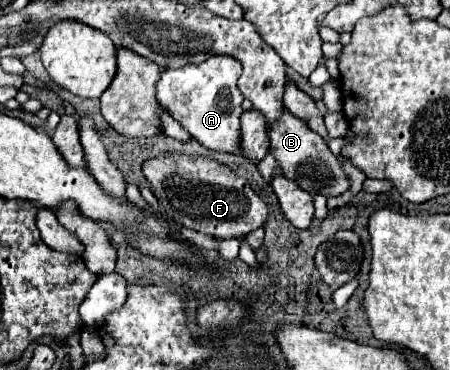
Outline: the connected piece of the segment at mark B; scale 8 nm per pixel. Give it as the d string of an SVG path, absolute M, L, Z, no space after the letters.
M285 106L281 108L281 116L275 122L267 122L267 134L271 138L271 154L275 156L283 174L307 192L337 196L349 188L349 180L341 170L339 158L331 154L325 140L317 132L313 132L303 120L293 116Z

